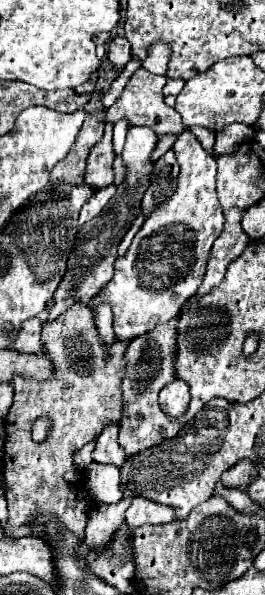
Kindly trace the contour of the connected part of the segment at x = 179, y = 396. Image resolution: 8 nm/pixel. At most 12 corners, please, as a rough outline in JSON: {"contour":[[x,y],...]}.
{"contour":[[174,380],[160,390],[160,408],[170,418],[188,410],[188,384]]}

